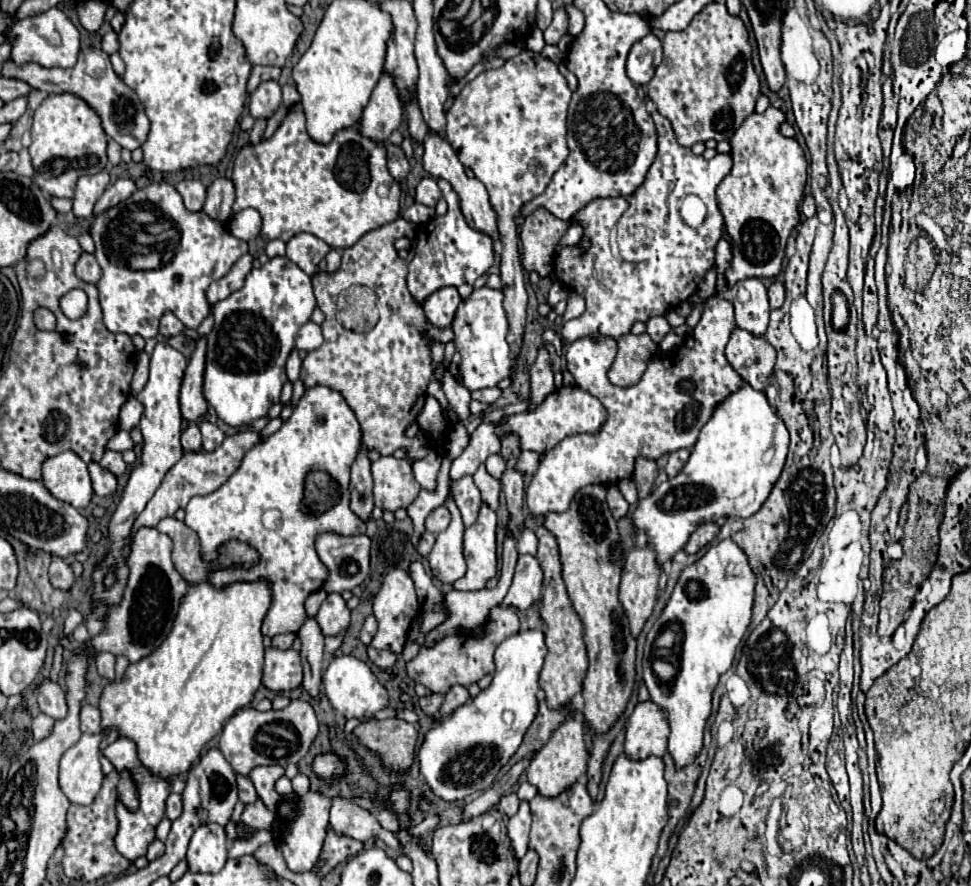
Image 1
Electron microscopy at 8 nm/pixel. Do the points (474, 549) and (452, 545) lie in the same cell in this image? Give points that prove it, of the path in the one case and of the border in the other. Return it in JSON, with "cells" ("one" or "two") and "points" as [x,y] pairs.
{"cells":"two","points":[[450,586],[457,579],[463,577],[463,575],[465,575],[466,573],[466,561],[463,547],[464,532],[466,528]]}

